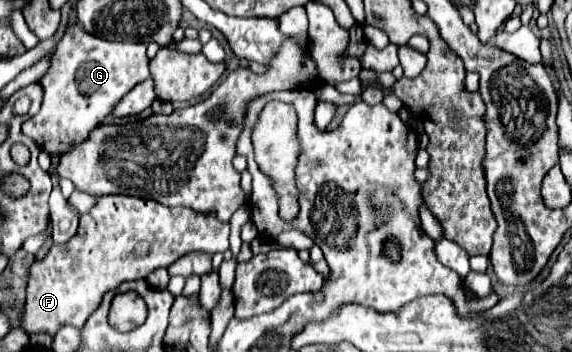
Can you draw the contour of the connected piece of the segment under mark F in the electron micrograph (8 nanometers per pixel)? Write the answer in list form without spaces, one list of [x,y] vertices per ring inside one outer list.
[[[130,195],[100,197],[96,205],[80,217],[76,235],[64,245],[54,245],[44,261],[36,261],[32,265],[32,275],[28,281],[28,301],[22,307],[22,329],[26,333],[56,333],[64,323],[80,329],[82,323],[86,323],[88,315],[98,307],[106,291],[114,291],[120,283],[134,277],[146,277],[154,269],[168,267],[180,255],[196,251],[196,247],[206,253],[224,253],[228,249],[229,236],[229,223],[220,223],[218,219],[214,219],[214,213],[200,213],[188,207],[166,207],[152,199],[138,199]]]

